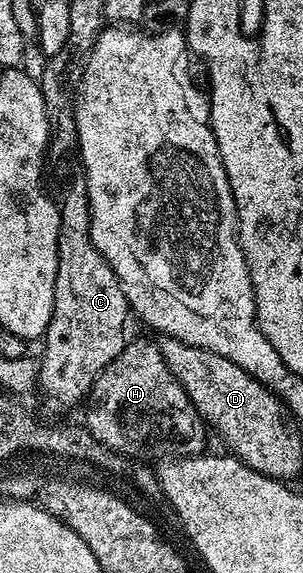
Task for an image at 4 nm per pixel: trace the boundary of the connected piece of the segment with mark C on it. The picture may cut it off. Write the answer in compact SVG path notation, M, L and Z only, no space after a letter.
M84 176L77 178L65 189L65 194L59 197L61 218L59 219L59 243L57 244L57 274L55 275L55 303L51 323L43 338L45 355L39 363L39 377L45 380L50 393L57 393L64 397L64 401L73 401L84 393L89 381L97 369L106 369L123 351L127 344L125 337L125 320L131 317L131 310L127 299L123 295L123 287L111 271L107 259L99 255L95 243L91 243L91 211L89 210L89 196Z

